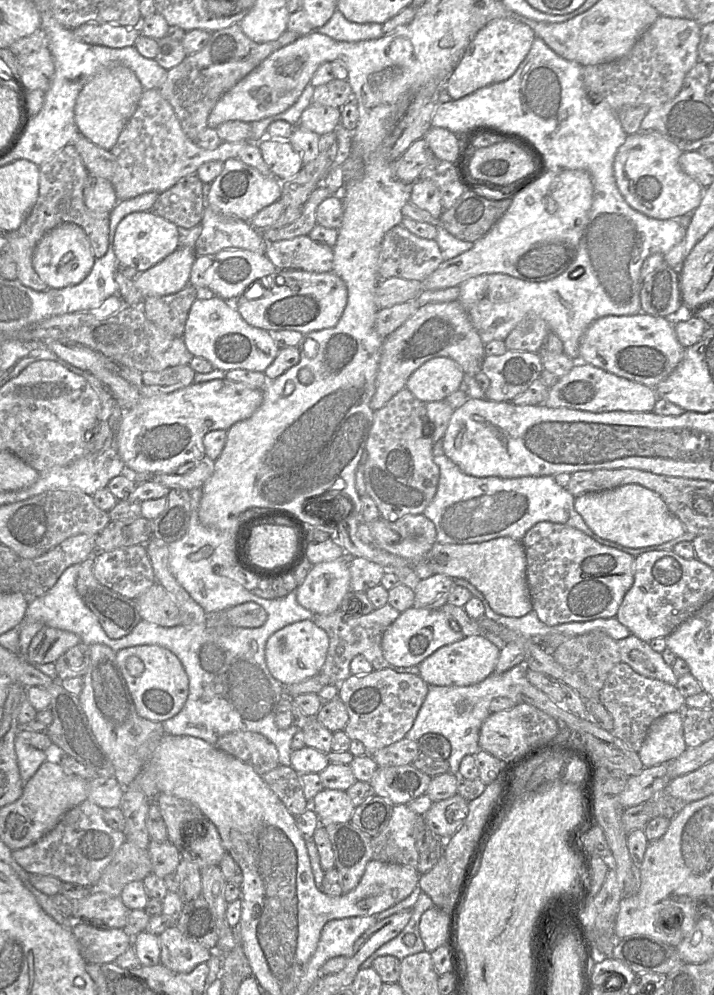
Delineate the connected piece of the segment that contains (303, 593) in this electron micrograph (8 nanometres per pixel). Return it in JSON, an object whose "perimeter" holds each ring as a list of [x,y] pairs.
{"perimeter":[[[344,552],[341,558],[313,565],[308,575],[306,576],[304,582],[301,585],[297,586],[297,589],[295,591],[298,603],[305,609],[310,610],[314,615],[330,615],[336,612],[339,609],[339,606],[345,598],[345,596],[350,592],[350,558],[357,557],[350,557]]]}

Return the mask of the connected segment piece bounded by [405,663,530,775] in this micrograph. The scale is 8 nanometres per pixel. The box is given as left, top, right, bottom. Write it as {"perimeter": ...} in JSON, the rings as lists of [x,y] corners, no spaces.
{"perimeter":[[[520,663],[504,673],[494,672],[482,682],[469,686],[429,685],[427,696],[421,705],[412,728],[406,738],[418,741],[423,735],[436,733],[444,736],[451,745],[449,773],[457,775],[462,759],[466,755],[475,755],[480,751],[478,743],[480,728],[490,715],[490,703],[494,698],[505,697],[515,703],[522,702],[522,690],[527,683],[528,667]]]}

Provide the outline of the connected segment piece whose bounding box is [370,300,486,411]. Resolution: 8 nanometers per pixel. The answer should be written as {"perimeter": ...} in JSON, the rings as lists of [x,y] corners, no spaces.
{"perimeter":[[[458,300],[428,303],[420,307],[398,329],[384,338],[375,393],[370,401],[371,409],[375,411],[383,407],[396,393],[406,387],[409,376],[432,358],[449,357],[464,373],[474,376],[481,371],[486,356],[484,345],[467,311]]]}

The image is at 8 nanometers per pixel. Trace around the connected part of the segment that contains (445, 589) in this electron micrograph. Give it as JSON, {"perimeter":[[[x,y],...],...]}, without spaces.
{"perimeter":[[[433,574],[422,579],[414,590],[414,607],[424,609],[441,609],[448,603],[449,593],[454,580],[444,574]]]}

